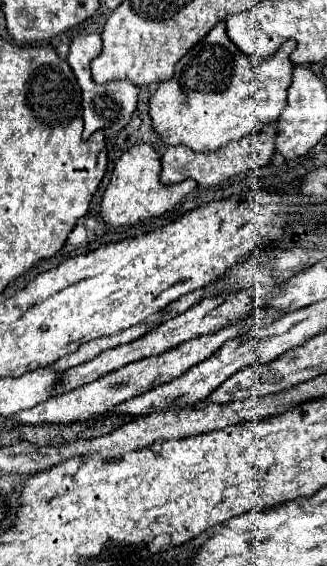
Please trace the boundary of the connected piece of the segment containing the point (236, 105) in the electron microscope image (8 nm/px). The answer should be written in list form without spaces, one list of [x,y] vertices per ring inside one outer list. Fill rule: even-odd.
[[[225,21],[217,23],[213,31],[207,33],[191,51],[187,51],[177,63],[171,79],[159,83],[157,91],[149,99],[149,115],[153,129],[167,145],[187,145],[195,151],[217,151],[229,141],[241,139],[251,131],[261,131],[267,123],[275,123],[283,109],[287,107],[287,87],[291,85],[293,63],[289,55],[295,51],[297,41],[287,39],[275,55],[265,61],[259,61],[243,51],[227,37]]]

